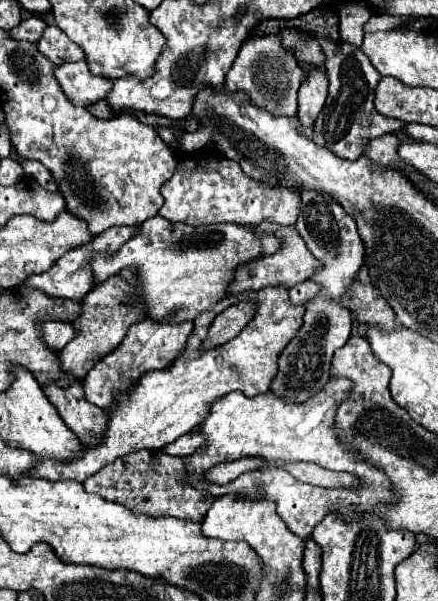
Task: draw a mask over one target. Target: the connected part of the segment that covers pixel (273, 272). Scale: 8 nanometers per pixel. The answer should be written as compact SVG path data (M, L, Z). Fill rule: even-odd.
M263 221L257 227L253 227L253 231L257 235L273 235L279 239L279 249L271 255L261 255L255 257L253 261L239 265L235 269L235 279L229 283L227 287L227 295L237 295L243 291L259 291L265 287L293 287L297 283L303 283L311 277L311 273L317 269L319 261L309 253L309 249L305 247L305 241L301 241L301 235L297 233L295 225L277 225L273 221Z

